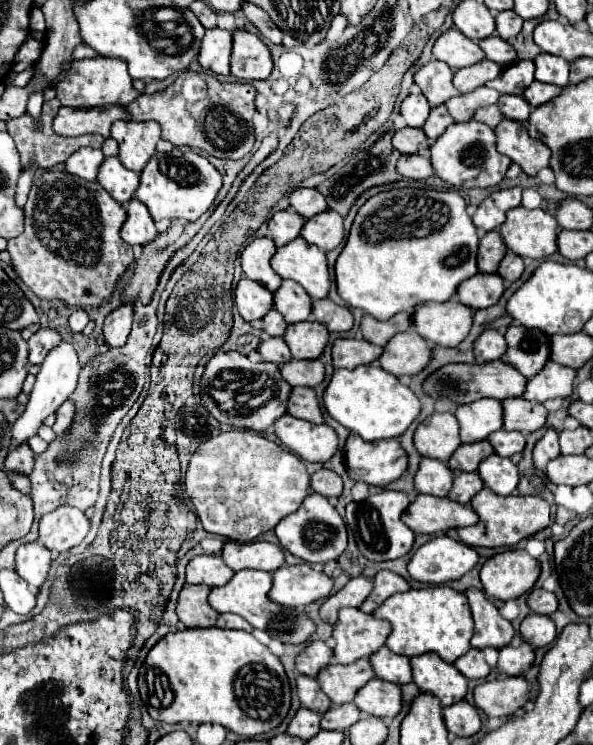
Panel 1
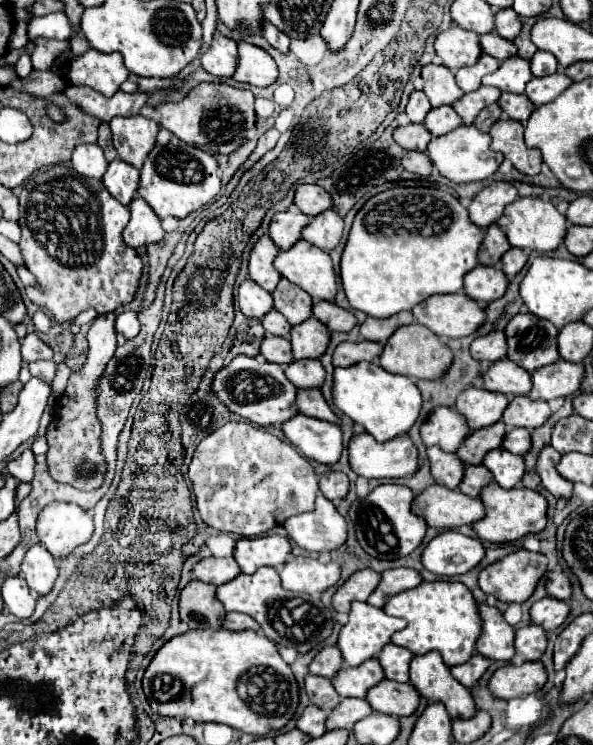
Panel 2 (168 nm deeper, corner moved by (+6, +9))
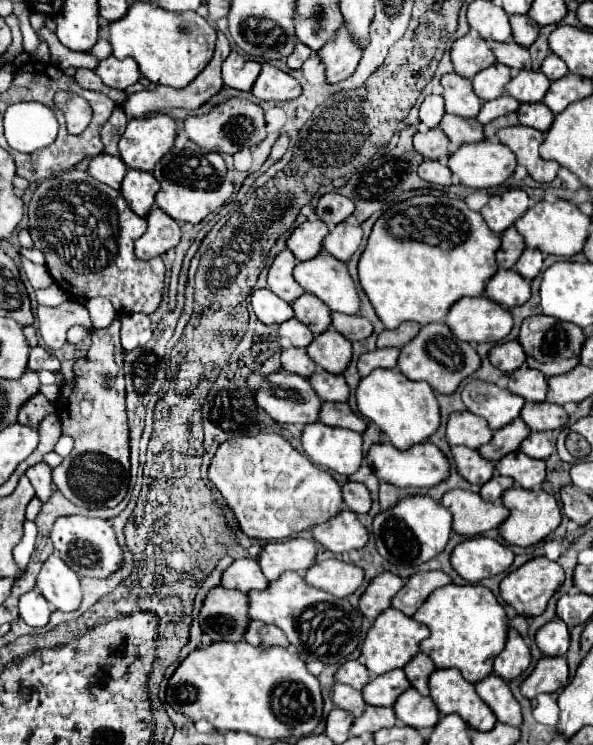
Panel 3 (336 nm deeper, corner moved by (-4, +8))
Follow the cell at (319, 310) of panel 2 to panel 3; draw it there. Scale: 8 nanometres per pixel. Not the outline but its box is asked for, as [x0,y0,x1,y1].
[332,313,372,341]

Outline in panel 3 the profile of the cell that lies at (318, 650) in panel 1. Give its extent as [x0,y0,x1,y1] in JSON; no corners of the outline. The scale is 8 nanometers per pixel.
[336,661,370,691]

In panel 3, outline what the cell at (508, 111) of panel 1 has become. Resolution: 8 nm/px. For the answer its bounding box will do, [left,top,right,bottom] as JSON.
[518,103,554,133]

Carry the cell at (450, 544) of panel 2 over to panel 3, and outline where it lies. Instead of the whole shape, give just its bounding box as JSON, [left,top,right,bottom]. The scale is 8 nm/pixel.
[450,537,514,583]

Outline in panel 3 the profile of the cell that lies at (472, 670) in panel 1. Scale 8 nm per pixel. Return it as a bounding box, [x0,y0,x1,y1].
[476,675,522,727]

